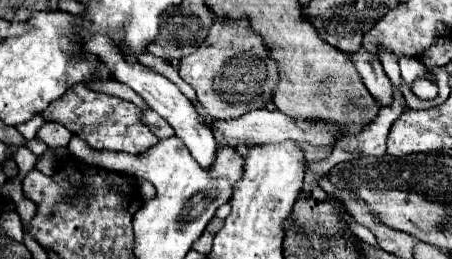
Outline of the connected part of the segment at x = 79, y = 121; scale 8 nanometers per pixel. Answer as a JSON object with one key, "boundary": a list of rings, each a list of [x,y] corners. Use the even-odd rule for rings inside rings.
{"boundary":[[[71,86],[71,90],[63,94],[63,98],[51,102],[51,106],[43,110],[43,116],[49,122],[59,122],[67,126],[73,134],[81,136],[91,148],[97,150],[123,150],[131,154],[141,154],[155,142],[159,142],[155,134],[141,124],[139,108],[135,104],[115,96],[107,96],[103,92],[95,92],[87,86]]]}

